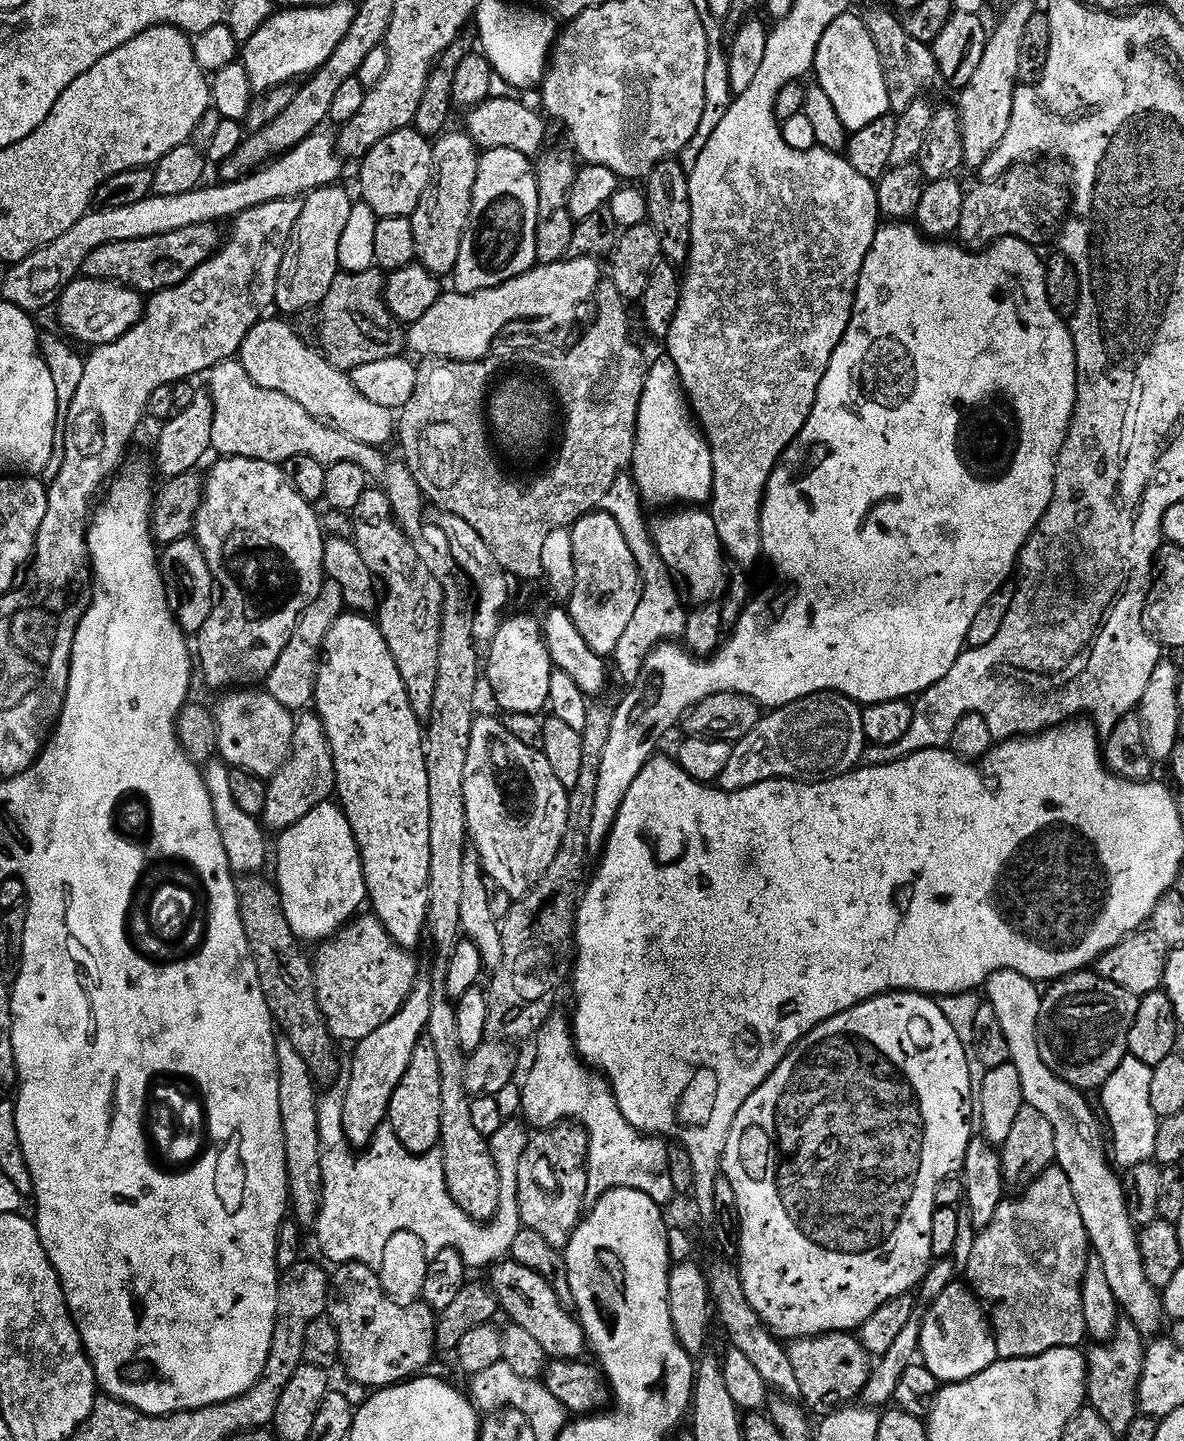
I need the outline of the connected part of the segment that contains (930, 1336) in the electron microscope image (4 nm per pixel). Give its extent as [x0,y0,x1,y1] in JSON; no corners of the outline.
[920,1283,998,1385]

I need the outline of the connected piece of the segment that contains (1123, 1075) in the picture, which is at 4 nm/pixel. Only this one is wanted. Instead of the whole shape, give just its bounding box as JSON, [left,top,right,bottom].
[1102,1055,1161,1170]

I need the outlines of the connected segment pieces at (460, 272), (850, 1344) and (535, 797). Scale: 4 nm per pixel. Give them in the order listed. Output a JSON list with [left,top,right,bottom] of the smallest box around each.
[[451,149,538,294],[787,1332,874,1418],[464,715,568,898]]

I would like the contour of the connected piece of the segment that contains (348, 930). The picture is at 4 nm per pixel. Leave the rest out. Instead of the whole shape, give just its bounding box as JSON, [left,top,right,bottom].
[312,914,416,1042]

